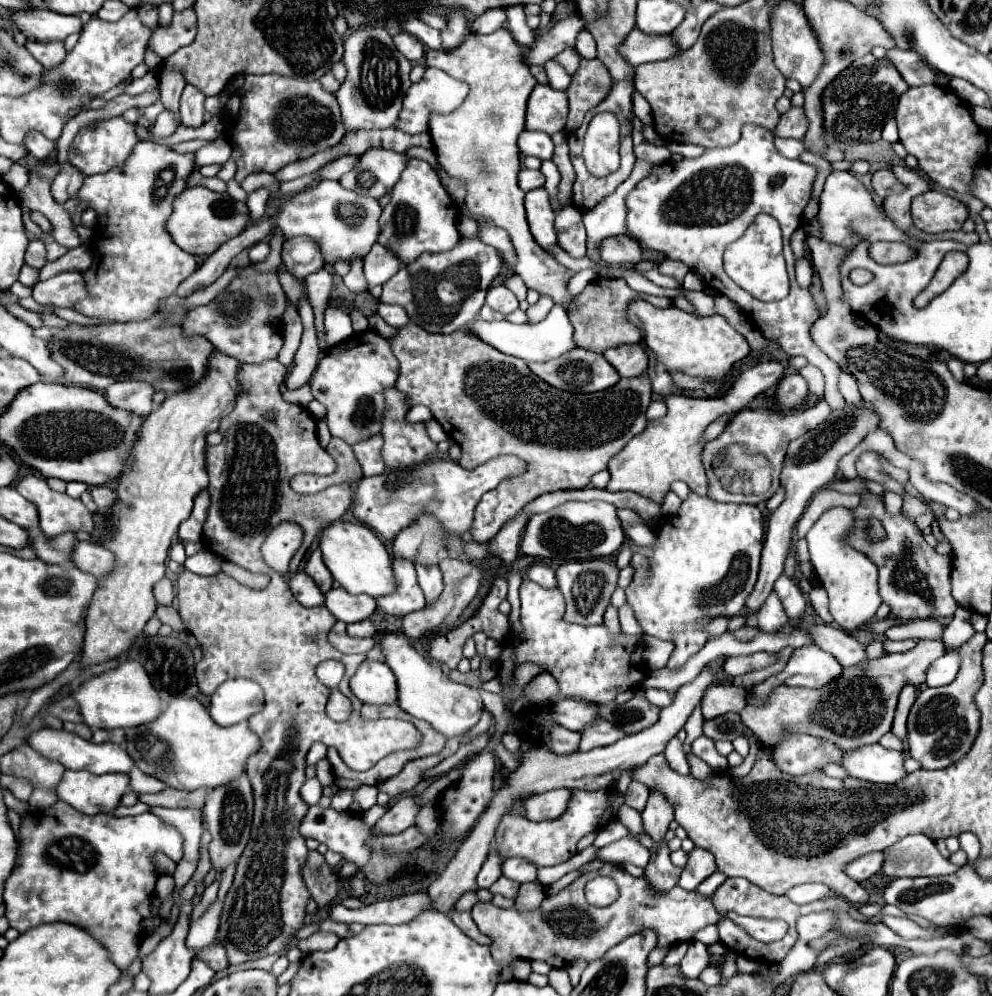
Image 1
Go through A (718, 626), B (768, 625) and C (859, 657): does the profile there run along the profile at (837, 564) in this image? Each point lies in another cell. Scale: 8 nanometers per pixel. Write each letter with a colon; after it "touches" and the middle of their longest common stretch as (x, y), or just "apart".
A: apart
B: apart
C: touches (845, 630)

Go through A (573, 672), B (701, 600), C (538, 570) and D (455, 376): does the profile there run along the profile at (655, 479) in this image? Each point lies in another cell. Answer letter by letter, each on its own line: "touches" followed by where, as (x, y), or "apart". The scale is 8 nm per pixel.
A: apart
B: touches (699, 494)
C: apart
D: touches (627, 443)

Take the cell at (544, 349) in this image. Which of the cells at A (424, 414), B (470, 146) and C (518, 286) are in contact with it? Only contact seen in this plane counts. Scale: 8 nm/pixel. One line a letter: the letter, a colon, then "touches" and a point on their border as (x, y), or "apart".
A: apart
B: touches (562, 306)
C: apart

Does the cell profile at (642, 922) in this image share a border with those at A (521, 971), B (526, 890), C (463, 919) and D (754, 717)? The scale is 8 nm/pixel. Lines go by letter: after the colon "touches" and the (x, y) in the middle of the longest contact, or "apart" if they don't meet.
A: touches (520, 958)
B: touches (529, 911)
C: touches (481, 930)
D: apart

